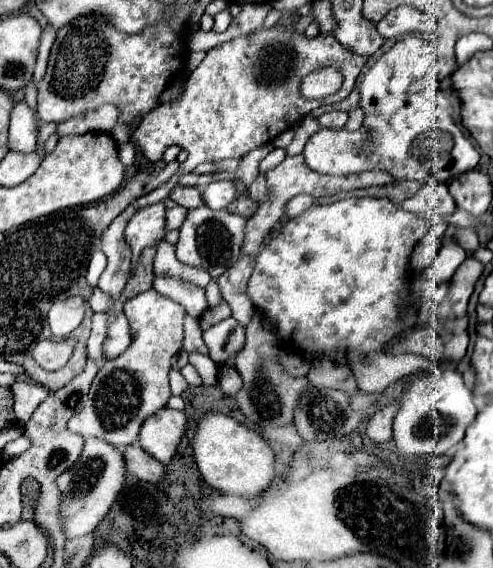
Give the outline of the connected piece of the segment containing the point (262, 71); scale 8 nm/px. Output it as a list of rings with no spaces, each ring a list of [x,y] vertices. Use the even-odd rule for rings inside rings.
[[[275,26],[271,30],[261,28],[249,36],[223,42],[209,50],[205,60],[189,74],[181,96],[159,104],[157,110],[151,110],[142,119],[137,132],[131,136],[131,142],[137,148],[141,148],[149,160],[161,160],[165,148],[171,144],[185,148],[189,156],[169,182],[131,202],[125,208],[125,212],[119,214],[111,222],[111,226],[103,232],[101,244],[109,264],[101,274],[97,286],[115,298],[113,306],[107,310],[111,314],[103,345],[107,358],[120,356],[132,340],[128,320],[123,318],[123,304],[119,302],[119,296],[125,282],[129,280],[125,270],[129,270],[131,266],[131,248],[125,242],[123,232],[133,214],[145,206],[151,206],[167,198],[172,188],[178,184],[177,178],[189,174],[195,166],[203,162],[219,162],[225,158],[243,158],[253,148],[267,144],[287,128],[299,124],[311,110],[323,104],[341,102],[351,94],[365,62],[367,58],[343,48],[335,40],[335,36],[319,34],[317,38],[309,40],[303,34],[291,32],[283,26]],[[321,66],[341,66],[341,72],[345,76],[343,88],[337,94],[327,96],[325,100],[307,100],[299,94],[301,78]]]

